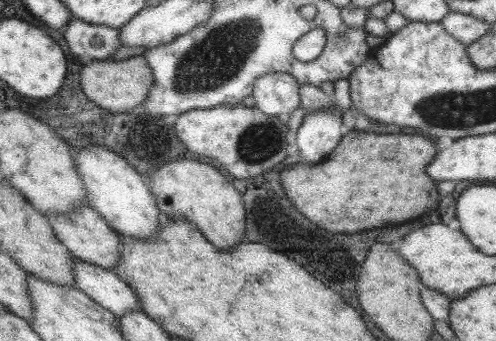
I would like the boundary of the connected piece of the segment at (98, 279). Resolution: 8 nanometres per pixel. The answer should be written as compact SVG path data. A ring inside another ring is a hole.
M75 259L73 281L77 289L117 318L125 312L142 311L135 291L112 269L103 269Z

